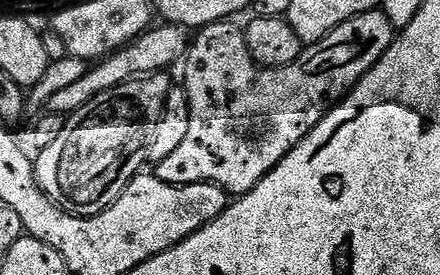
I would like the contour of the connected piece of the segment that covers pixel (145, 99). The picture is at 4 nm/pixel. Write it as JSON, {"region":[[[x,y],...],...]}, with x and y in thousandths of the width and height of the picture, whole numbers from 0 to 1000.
{"region":[[[382,262],[352,265],[352,269],[348,269],[345,280],[325,280],[325,284],[318,284],[307,295],[293,295],[284,309],[273,309],[270,316],[261,316],[252,331],[243,331],[234,345],[225,345],[216,360],[207,360],[207,375],[198,375],[198,389],[189,389],[180,404],[170,404],[168,411],[155,415],[155,425],[152,425],[152,436],[148,447],[148,473],[134,491],[134,505],[125,505],[125,520],[116,520],[116,535],[107,535],[105,542],[91,545],[91,553],[86,553],[82,560],[84,571],[80,571],[80,611],[84,622],[84,662],[89,662],[89,669],[93,673],[95,695],[100,695],[100,702],[105,702],[105,709],[109,716],[114,716],[114,724],[125,742],[130,742],[130,749],[134,756],[148,764],[148,771],[152,771],[152,775],[166,778],[166,785],[170,785],[170,789],[211,789],[220,775],[234,771],[234,764],[241,760],[243,753],[252,753],[261,738],[261,724],[270,724],[270,709],[280,709],[280,695],[293,673],[293,655],[298,655],[298,647],[305,644],[307,633],[314,625],[316,604],[311,604],[311,596],[318,593],[320,571],[323,571],[323,585],[325,585],[325,560],[332,553],[334,531],[339,524],[339,502],[345,498],[348,480],[352,476],[352,462],[361,447],[361,433],[366,429],[366,422],[370,418],[370,404],[375,400],[375,364],[380,360],[380,345],[384,342],[384,327],[389,320],[389,298],[384,298],[384,276],[386,276],[386,269]]]}

